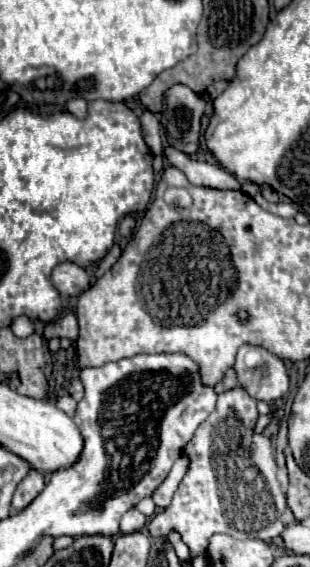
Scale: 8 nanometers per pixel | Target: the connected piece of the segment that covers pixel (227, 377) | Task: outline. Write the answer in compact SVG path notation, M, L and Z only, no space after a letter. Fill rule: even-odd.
M230 368L226 374L224 374L224 378L214 386L214 390L216 392L226 392L226 390L230 390L230 388L236 388L238 386L238 380L236 380L236 372L234 372L234 368Z

